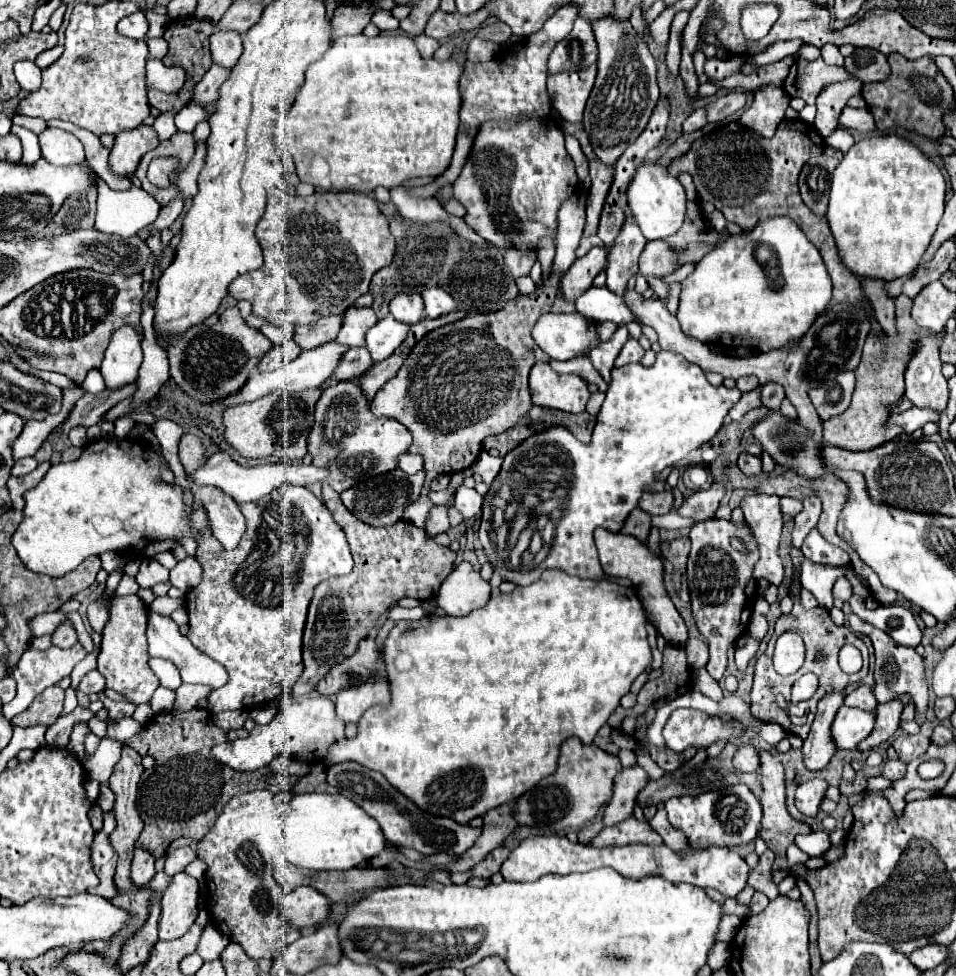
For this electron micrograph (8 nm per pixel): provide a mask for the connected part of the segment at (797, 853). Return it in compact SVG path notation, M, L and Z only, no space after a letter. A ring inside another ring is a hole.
M794 843L788 847L788 873L786 875L792 875L792 867L796 863L806 863L808 861L808 855L804 851L800 851Z

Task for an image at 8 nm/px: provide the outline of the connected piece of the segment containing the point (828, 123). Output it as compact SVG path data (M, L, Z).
M858 79L842 81L838 85L830 85L830 89L824 89L818 97L818 113L816 113L816 129L822 133L822 137L828 137L830 131L838 125L838 115L844 109L846 101L855 94L861 92L863 83Z

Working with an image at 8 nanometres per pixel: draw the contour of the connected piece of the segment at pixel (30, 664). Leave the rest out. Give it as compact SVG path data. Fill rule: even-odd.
M76 643L72 649L50 647L50 649L46 649L46 651L38 651L38 649L34 649L32 645L28 645L26 651L22 653L20 661L18 661L18 663L10 669L10 673L8 673L8 675L16 681L16 685L18 685L18 695L14 697L12 703L4 705L6 717L14 717L14 715L26 711L26 709L32 705L32 701L34 701L46 687L52 687L52 685L56 685L62 677L70 675L72 669L76 667L76 663L80 663L84 657L86 657L86 649L84 649L80 643Z

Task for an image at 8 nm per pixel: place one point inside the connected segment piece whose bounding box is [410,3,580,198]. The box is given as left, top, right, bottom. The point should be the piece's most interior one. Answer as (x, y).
(510, 87)

